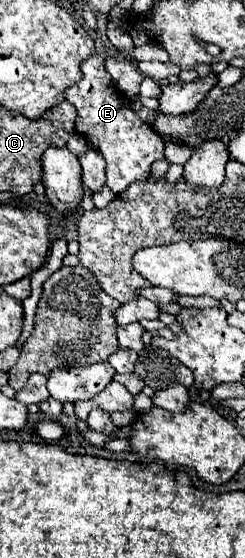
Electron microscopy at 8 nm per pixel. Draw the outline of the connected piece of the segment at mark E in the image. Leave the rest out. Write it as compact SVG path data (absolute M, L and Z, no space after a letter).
M91 54L81 64L81 72L83 72L81 82L65 90L65 100L73 104L77 110L75 132L87 138L103 154L107 162L107 168L105 168L107 186L115 194L119 194L131 182L145 178L155 160L165 158L163 154L165 146L163 146L161 136L153 130L153 126L143 122L137 116L137 112L131 108L129 98L117 92L117 88L111 82L109 72L105 70L105 58L101 54Z

